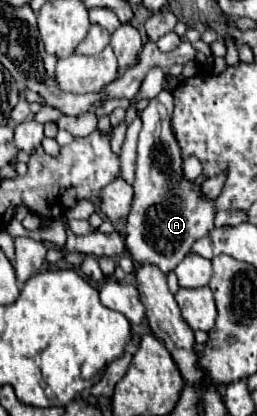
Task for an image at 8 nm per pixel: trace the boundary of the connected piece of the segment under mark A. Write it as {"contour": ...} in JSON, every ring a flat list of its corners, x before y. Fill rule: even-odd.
{"contour":[[161,91,139,113,141,113,143,127,139,133,137,175,133,183,133,205,125,225,125,241,129,245,131,257,137,263,155,265,167,275,187,255,191,245,213,229,213,219,215,219,213,201,201,199,199,187,193,187,189,181,181,177,183,175,181,149,169,125,173,113,171,93]]}

